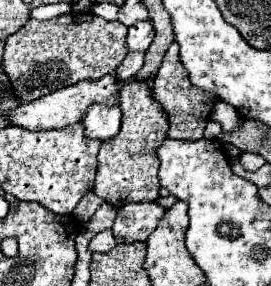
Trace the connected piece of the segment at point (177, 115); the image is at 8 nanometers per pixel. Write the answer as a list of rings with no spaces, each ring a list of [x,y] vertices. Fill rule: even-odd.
[[[176,41],[166,51],[162,67],[152,81],[152,99],[158,101],[158,105],[164,109],[164,113],[168,117],[168,123],[170,123],[168,137],[170,139],[200,139],[204,133],[204,127],[208,123],[208,115],[212,113],[214,103],[218,101],[216,97],[210,97],[210,93],[202,93],[200,89],[194,89],[194,85],[190,85],[186,71],[182,69],[182,63],[178,61],[178,43]]]

